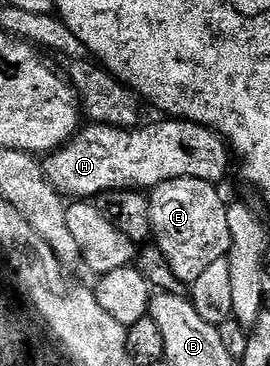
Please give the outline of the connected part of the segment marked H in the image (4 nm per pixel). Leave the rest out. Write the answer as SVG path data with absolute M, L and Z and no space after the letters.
M166 118L163 121L163 124L143 123L132 129L108 128L105 124L95 123L79 127L67 144L45 157L44 167L51 186L66 198L93 198L101 192L111 192L117 188L153 190L156 186L176 178L196 178L200 182L221 185L221 180L230 172L230 160L232 164L230 145L224 137L219 132L213 132L191 120Z

